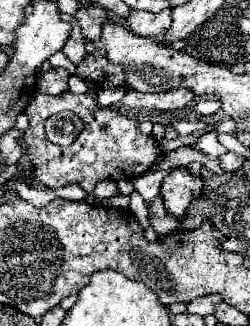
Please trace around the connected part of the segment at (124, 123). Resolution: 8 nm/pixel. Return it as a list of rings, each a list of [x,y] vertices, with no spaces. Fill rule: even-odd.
[[[35,92],[31,102],[25,108],[25,114],[29,118],[29,128],[25,130],[27,156],[29,156],[29,162],[33,164],[37,184],[45,188],[79,184],[87,194],[93,194],[97,182],[133,180],[143,172],[147,172],[163,154],[153,136],[143,134],[139,126],[127,116],[111,108],[101,108],[91,94],[65,92],[61,96],[45,96],[41,92]],[[63,110],[75,112],[85,124],[79,138],[69,148],[59,148],[51,144],[43,130],[45,116],[51,116],[53,112],[63,112]]]

